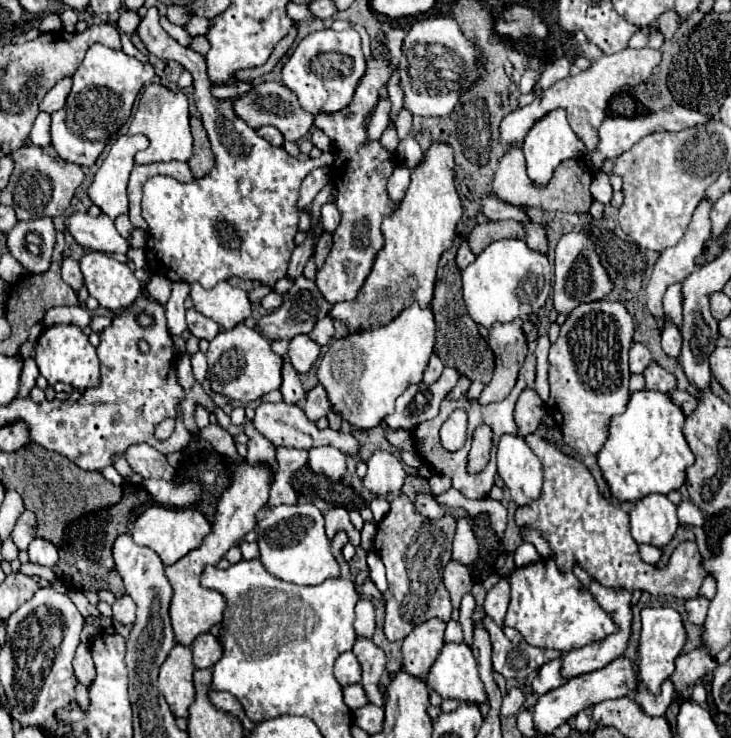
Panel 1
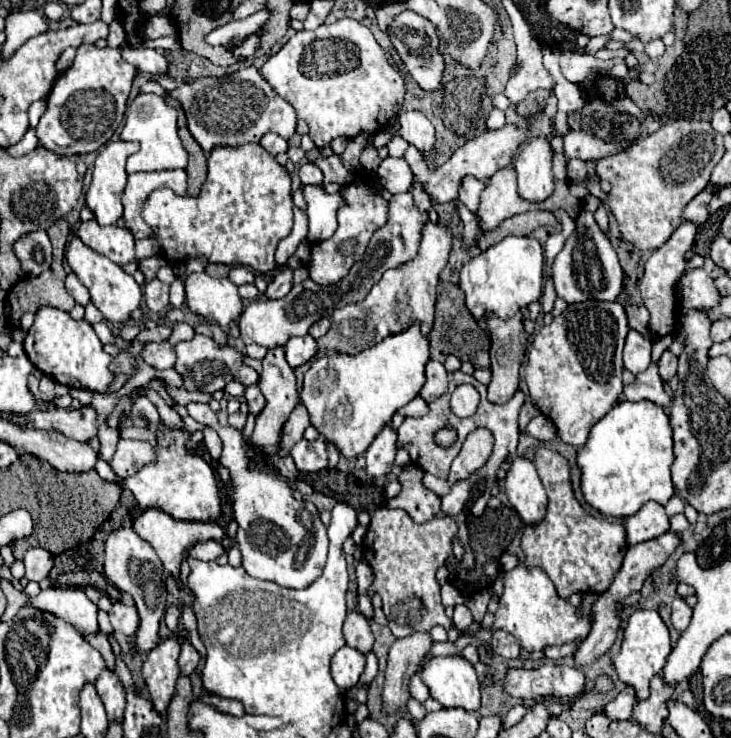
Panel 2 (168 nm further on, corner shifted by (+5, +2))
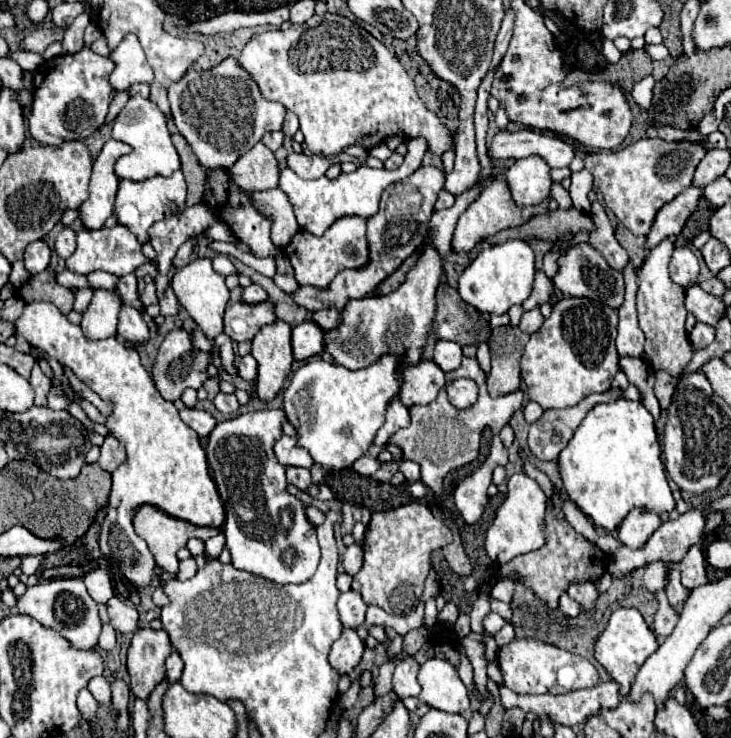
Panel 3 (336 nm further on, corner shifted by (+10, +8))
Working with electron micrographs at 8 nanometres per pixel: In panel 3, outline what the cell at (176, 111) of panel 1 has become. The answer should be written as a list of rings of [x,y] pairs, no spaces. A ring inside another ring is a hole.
[[[135,94],[129,98],[125,108],[119,112],[115,126],[113,126],[113,138],[121,140],[125,144],[131,144],[133,152],[127,156],[121,156],[115,164],[115,174],[121,180],[145,180],[149,176],[171,176],[175,170],[179,170],[179,154],[171,142],[165,114],[147,98],[141,94]]]

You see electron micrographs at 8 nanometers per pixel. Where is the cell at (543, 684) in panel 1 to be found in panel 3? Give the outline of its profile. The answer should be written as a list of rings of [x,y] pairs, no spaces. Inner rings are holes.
[[[513,640],[497,654],[503,684],[515,694],[567,694],[573,690],[593,688],[597,684],[595,666],[579,654],[537,642],[537,640]]]

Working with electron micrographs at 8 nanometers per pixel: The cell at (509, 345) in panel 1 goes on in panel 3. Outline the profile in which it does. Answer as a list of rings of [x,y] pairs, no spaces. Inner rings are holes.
[[[501,326],[491,332],[491,374],[487,376],[489,396],[497,398],[519,388],[519,360],[529,334],[523,334],[519,328]]]

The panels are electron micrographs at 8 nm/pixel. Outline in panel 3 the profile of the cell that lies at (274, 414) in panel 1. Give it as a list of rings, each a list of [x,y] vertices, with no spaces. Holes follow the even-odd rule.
[[[221,334],[213,340],[213,354],[217,354],[221,358],[221,364],[223,364],[223,370],[229,374],[229,376],[239,376],[233,360],[235,360],[235,352],[233,352],[233,340],[227,336],[227,334]]]

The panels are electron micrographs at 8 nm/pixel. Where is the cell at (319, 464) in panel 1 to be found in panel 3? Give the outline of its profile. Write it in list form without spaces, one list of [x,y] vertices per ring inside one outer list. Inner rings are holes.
[[[283,436],[281,440],[277,440],[275,456],[283,466],[301,466],[301,468],[313,466],[311,454],[297,444],[295,436]]]

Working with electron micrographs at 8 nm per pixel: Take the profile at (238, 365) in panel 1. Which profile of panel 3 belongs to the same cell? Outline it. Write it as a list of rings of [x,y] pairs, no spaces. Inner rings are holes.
[[[179,328],[179,330],[173,330],[165,336],[161,348],[159,348],[159,354],[157,354],[157,360],[155,360],[155,366],[153,366],[153,378],[155,378],[155,386],[157,390],[161,392],[161,396],[165,400],[177,400],[179,394],[185,390],[185,388],[201,388],[205,384],[205,380],[209,378],[207,374],[207,368],[213,364],[213,356],[211,352],[203,352],[203,350],[197,350],[193,346],[193,334]]]

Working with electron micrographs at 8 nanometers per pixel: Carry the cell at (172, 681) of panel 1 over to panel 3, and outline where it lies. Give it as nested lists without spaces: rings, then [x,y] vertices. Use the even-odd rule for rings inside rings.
[[[143,628],[135,632],[127,652],[127,668],[137,698],[147,700],[153,688],[165,680],[165,658],[171,652],[173,646],[165,630]]]

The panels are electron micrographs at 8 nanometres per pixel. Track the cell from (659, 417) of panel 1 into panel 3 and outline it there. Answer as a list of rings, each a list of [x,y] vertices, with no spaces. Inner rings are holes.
[[[619,398],[609,404],[597,404],[585,416],[569,444],[561,450],[559,470],[569,498],[579,506],[583,514],[587,514],[595,524],[603,526],[605,530],[615,530],[621,524],[621,520],[629,514],[629,510],[633,510],[635,506],[649,508],[657,514],[671,512],[675,508],[675,500],[671,496],[671,488],[665,476],[665,466],[661,462],[655,420],[641,402]]]

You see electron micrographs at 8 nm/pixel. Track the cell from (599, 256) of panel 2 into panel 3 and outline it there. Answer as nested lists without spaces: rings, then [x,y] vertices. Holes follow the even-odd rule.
[[[581,242],[581,244],[567,246],[565,252],[561,252],[561,256],[557,258],[557,264],[559,264],[559,270],[553,278],[553,284],[565,296],[587,296],[587,298],[599,300],[603,304],[609,304],[615,310],[623,304],[623,292],[625,292],[623,274],[613,270],[607,264],[607,260],[603,258],[603,254],[591,246],[591,242]]]

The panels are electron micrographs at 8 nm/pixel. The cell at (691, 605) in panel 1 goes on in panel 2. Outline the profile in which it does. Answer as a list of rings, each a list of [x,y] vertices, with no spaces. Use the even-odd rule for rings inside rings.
[[[678,596],[674,602],[672,602],[672,626],[678,630],[678,632],[684,632],[686,626],[690,624],[690,618],[692,618],[692,608]]]

